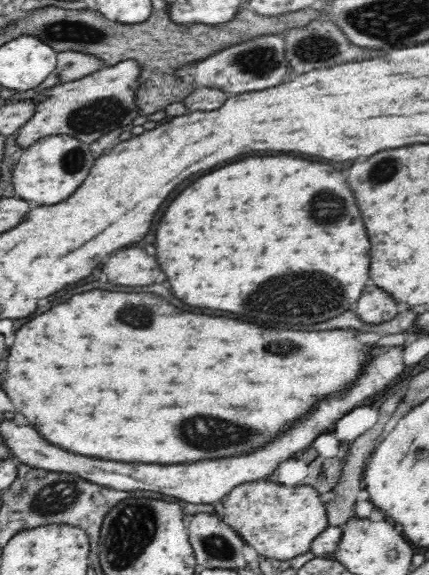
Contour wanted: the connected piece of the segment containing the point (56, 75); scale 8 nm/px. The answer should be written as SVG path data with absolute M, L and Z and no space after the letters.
M80 52L57 53L56 68L48 75L48 78L39 84L36 91L44 91L44 88L52 88L62 82L72 82L78 80L86 74L92 74L100 70L104 64L98 57Z

